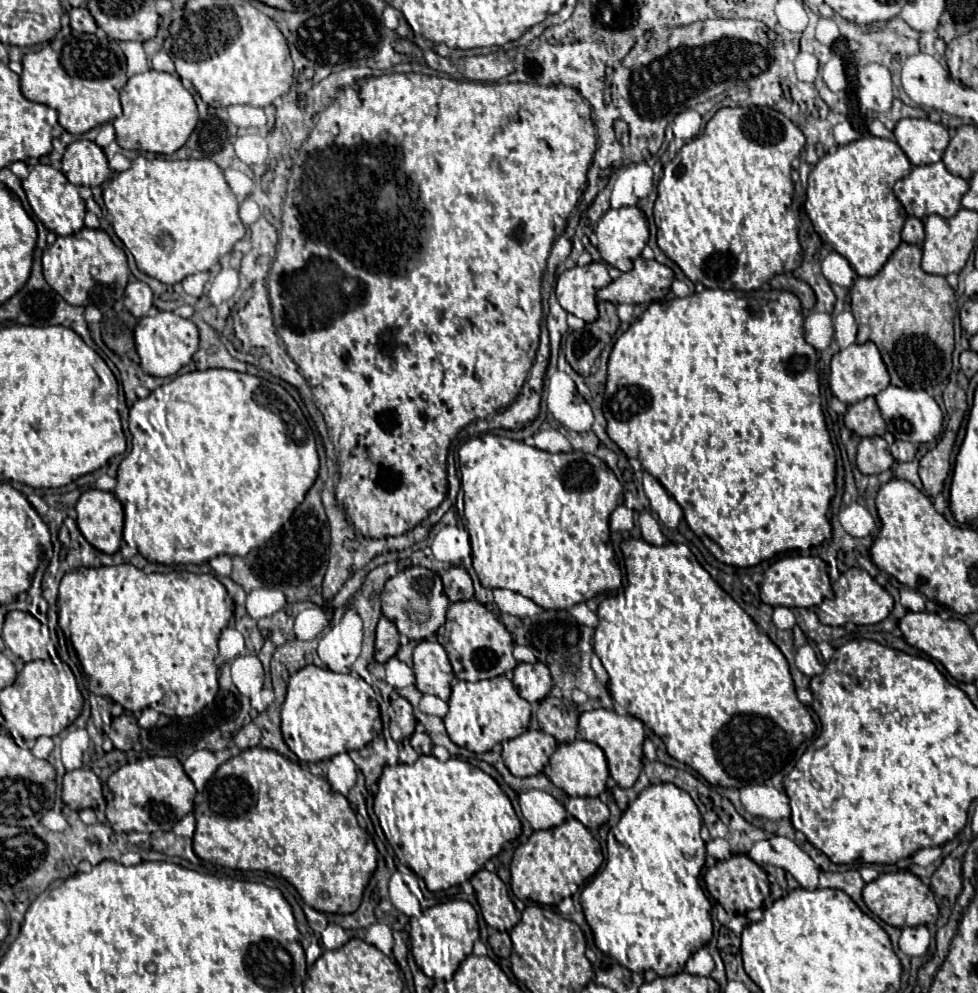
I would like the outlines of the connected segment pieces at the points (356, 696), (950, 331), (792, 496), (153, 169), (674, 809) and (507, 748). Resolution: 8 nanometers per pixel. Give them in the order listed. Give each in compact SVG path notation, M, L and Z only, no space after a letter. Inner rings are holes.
M306 666L290 676L280 718L284 742L302 762L320 762L342 752L360 750L382 732L372 686L360 676L338 674L318 666Z
M902 242L876 276L856 278L850 288L850 306L858 324L858 340L870 340L878 346L890 374L890 384L930 392L934 386L948 380L952 370L956 296L942 276L930 276L920 268L920 258L920 246Z
M702 290L686 298L670 298L652 302L648 310L636 320L614 344L608 358L608 380L602 404L606 416L606 432L620 446L628 458L638 458L648 474L652 474L680 504L690 530L702 540L702 544L716 556L716 560L746 568L756 566L764 560L784 554L788 550L808 550L812 546L830 540L832 526L826 518L830 498L836 492L834 484L834 448L826 430L824 412L820 406L818 374L816 374L816 350L804 340L802 328L802 306L792 292L784 290L754 290L748 294L736 290Z
M138 156L128 170L116 174L104 188L104 204L116 236L132 252L138 270L164 284L178 284L190 274L212 270L246 234L238 218L238 200L226 184L222 170L210 158L164 160Z
M656 784L644 788L626 808L620 822L608 832L606 866L586 884L580 894L580 904L598 950L612 956L630 972L642 974L654 970L658 976L678 974L692 952L706 946L712 938L712 904L698 880L706 858L700 826L700 812L688 792L674 784Z
M526 730L524 734L502 742L502 760L514 776L536 776L544 770L556 746L556 740L542 730Z

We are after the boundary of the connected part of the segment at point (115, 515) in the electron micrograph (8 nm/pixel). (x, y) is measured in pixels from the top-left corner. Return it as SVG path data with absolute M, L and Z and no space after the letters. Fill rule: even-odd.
M88 490L76 504L76 524L82 536L104 554L116 554L122 540L124 510L112 492Z

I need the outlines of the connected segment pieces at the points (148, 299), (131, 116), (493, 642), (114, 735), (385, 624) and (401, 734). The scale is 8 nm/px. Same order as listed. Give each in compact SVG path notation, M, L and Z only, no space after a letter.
M134 280L126 286L126 292L124 292L124 308L136 316L136 318L144 318L150 314L152 310L152 290L148 288L148 284L140 282L140 280Z
M148 70L132 76L120 90L120 104L124 114L112 120L112 126L116 130L116 142L128 150L174 154L186 144L198 122L198 110L192 94L182 86L178 76L166 72Z
M476 600L450 604L444 624L444 650L448 652L448 658L454 668L454 676L458 680L476 682L484 678L510 674L518 664L512 656L512 648L514 642L506 632L504 624L486 606L482 606Z
M123 714L113 718L108 737L115 749L128 751L139 740L139 733L137 720L131 715Z
M380 618L378 628L376 628L376 660L380 664L388 662L400 648L400 634L396 626L388 618Z
M398 696L394 702L391 702L389 729L392 738L396 742L403 741L414 732L414 726L416 726L416 718L410 702Z

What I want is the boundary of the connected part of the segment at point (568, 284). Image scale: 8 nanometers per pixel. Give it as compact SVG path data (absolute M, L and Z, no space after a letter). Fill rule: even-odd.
M590 262L564 270L556 280L556 298L560 306L584 322L598 316L596 292L610 284L608 266L604 262Z

